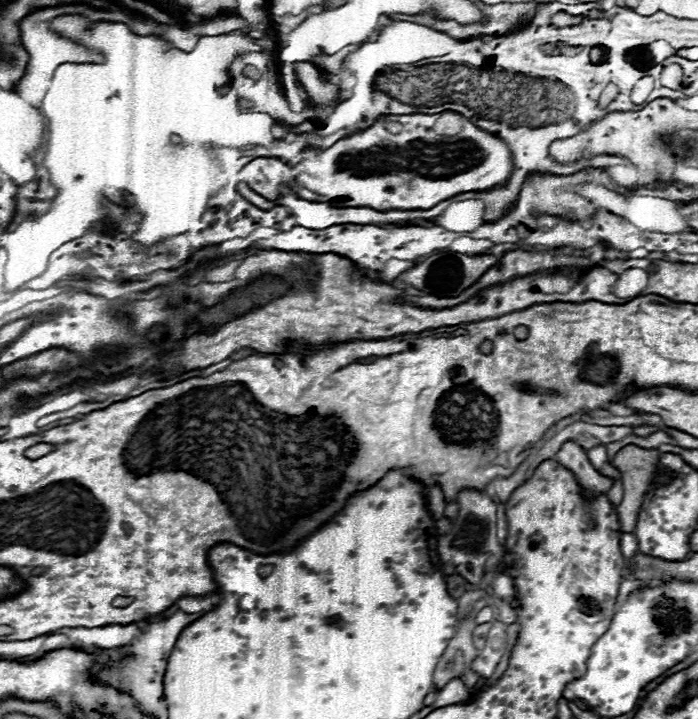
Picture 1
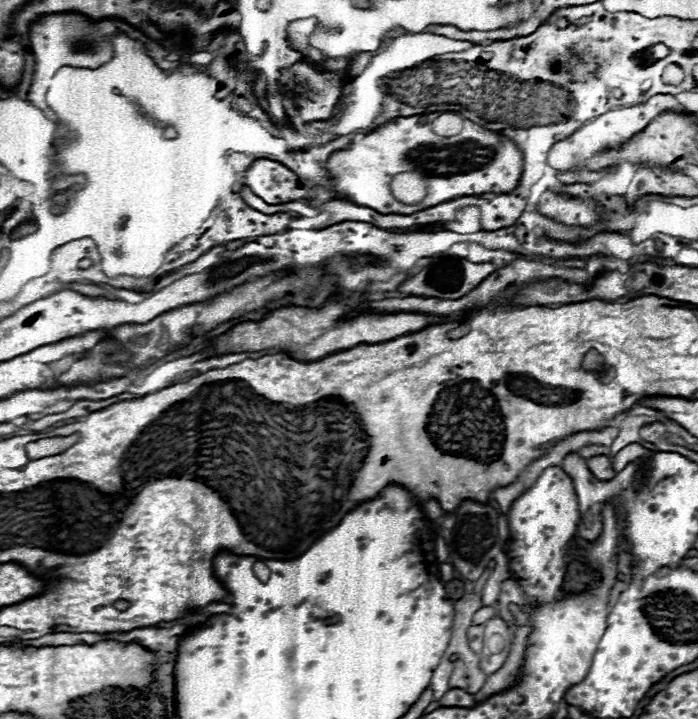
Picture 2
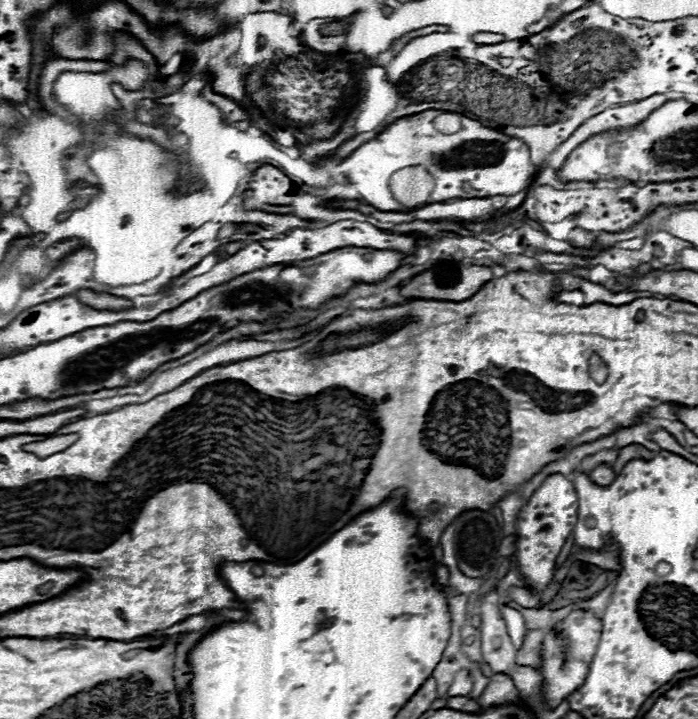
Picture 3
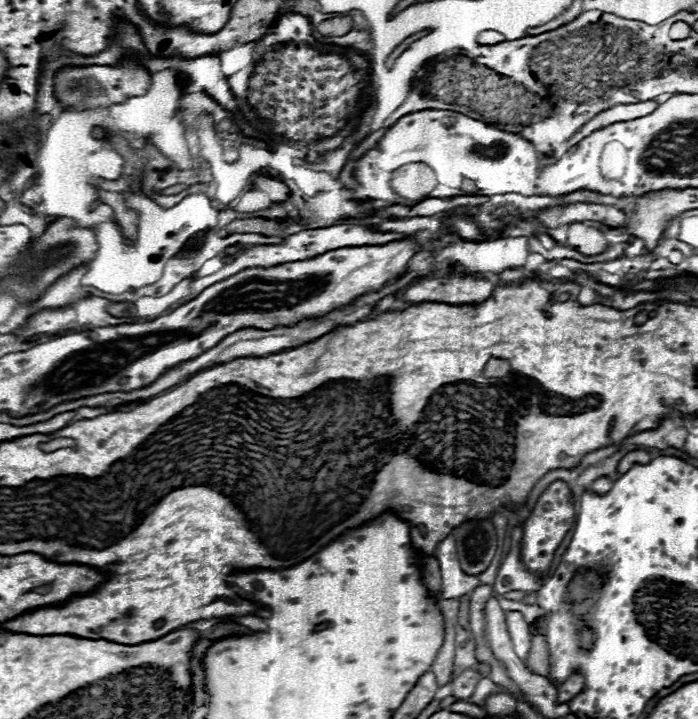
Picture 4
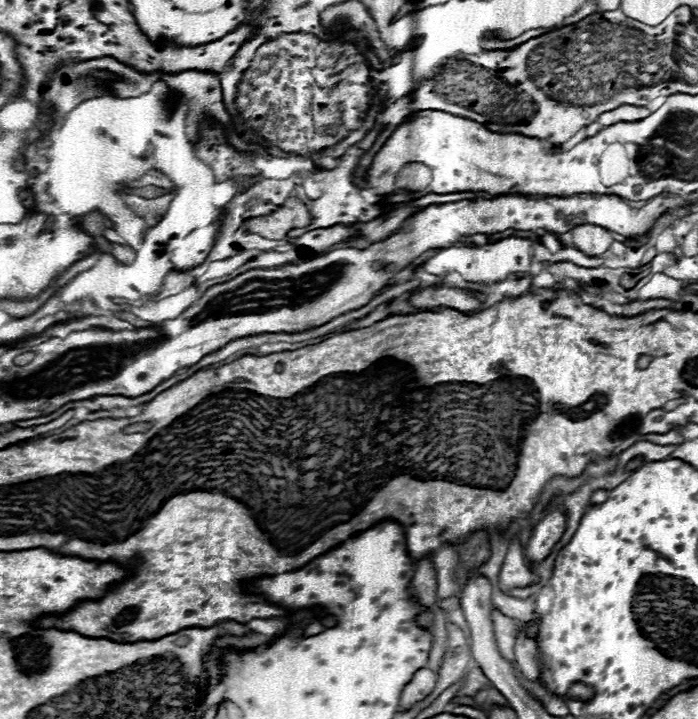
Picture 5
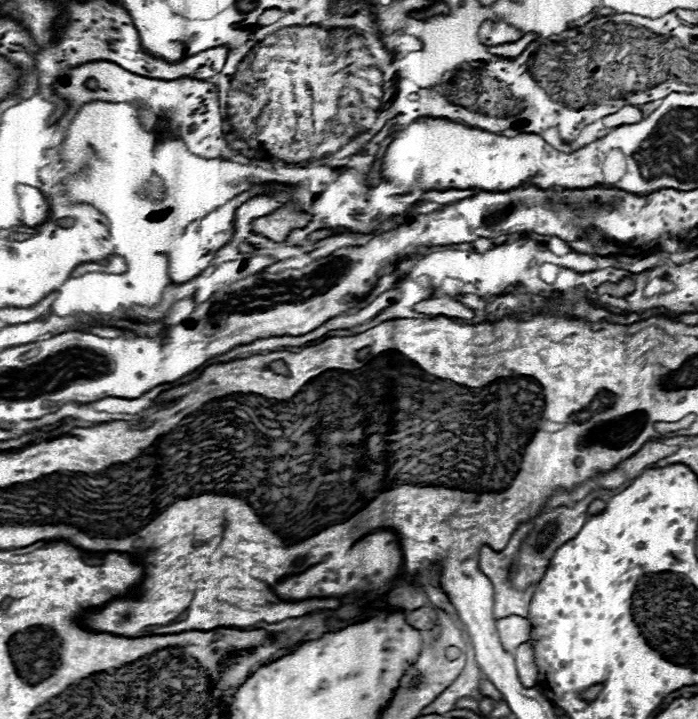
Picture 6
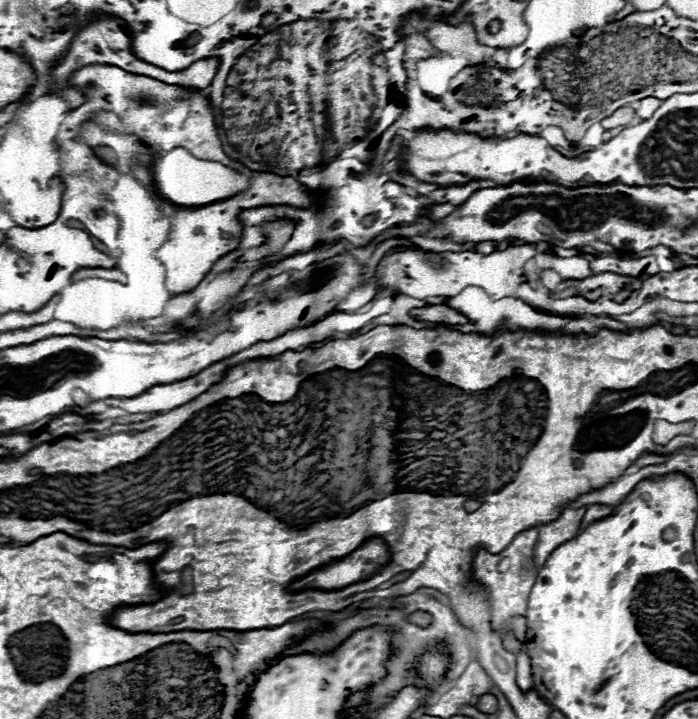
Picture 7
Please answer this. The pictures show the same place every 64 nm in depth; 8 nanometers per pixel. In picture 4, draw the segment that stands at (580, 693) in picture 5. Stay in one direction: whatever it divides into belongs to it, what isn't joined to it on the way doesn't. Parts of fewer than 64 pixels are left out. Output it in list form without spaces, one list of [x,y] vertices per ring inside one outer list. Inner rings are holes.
[[[580,674],[570,676],[560,688],[558,688],[558,700],[560,702],[570,702],[576,694],[580,694],[584,690],[584,678]]]

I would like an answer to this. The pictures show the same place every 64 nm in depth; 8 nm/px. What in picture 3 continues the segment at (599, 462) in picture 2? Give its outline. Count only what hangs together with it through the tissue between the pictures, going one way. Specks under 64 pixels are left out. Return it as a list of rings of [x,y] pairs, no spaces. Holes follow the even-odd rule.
[[[598,466],[592,474],[590,474],[590,480],[594,482],[594,484],[598,484],[598,486],[610,486],[612,482],[614,482],[614,472],[612,472],[612,468],[608,468],[608,466]]]

